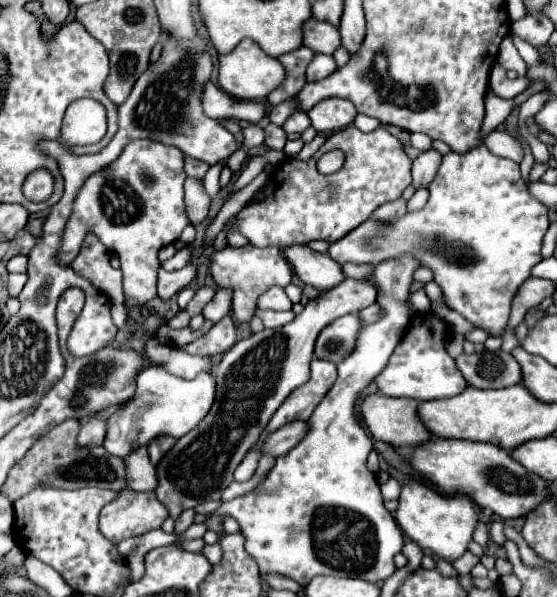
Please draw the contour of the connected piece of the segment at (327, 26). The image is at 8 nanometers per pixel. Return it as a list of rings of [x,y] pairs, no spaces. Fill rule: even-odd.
[[[309,19],[303,29],[305,29],[303,45],[307,45],[309,49],[313,49],[315,53],[333,55],[335,49],[341,45],[339,29],[333,27],[331,23],[323,23],[323,21],[317,21],[317,19]]]

